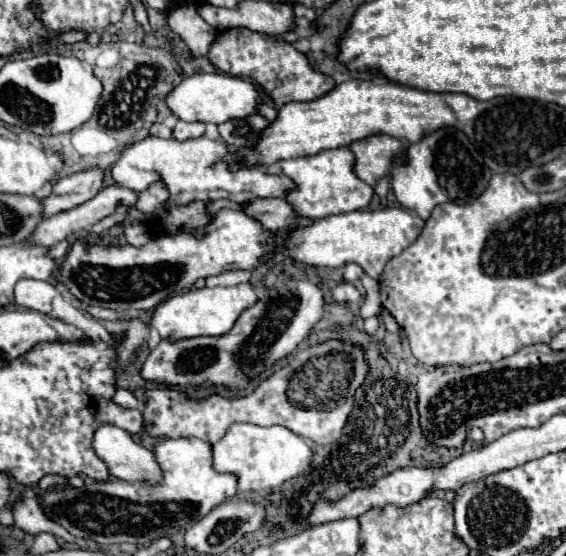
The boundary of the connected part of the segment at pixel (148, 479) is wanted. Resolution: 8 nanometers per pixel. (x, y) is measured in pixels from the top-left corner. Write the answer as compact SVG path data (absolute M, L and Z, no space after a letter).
M102 425L96 435L94 435L94 451L98 457L102 457L110 469L110 475L116 479L122 479L126 483L148 483L148 485L158 485L162 481L162 469L156 463L154 451L146 449L140 443L134 443L132 437L122 431L120 427L114 425Z

